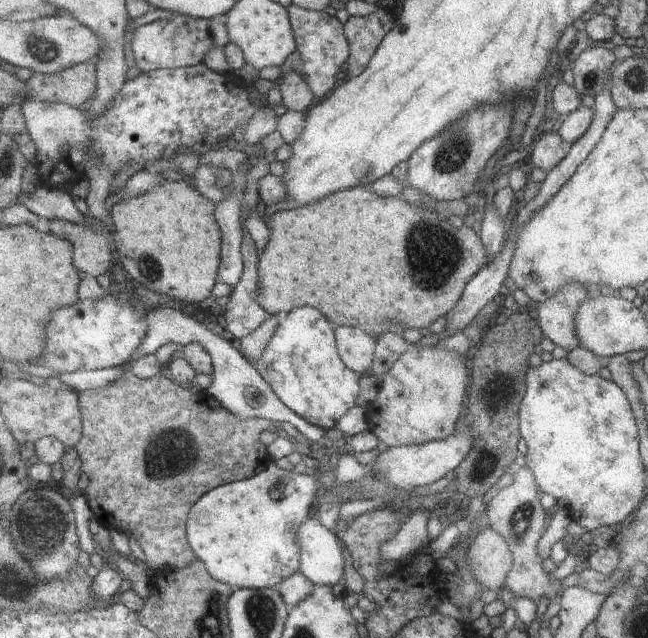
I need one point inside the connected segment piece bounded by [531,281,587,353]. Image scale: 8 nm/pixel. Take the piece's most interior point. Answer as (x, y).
(555, 316)

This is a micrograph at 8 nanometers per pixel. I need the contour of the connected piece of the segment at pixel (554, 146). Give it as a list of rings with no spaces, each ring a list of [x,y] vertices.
[[[557,131],[538,136],[533,145],[532,157],[528,165],[547,172],[552,171],[563,160],[567,149],[562,136]]]

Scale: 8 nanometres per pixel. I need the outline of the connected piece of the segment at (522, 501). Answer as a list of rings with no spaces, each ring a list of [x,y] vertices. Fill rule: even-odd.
[[[528,466],[517,468],[515,478],[517,478],[515,484],[501,490],[488,504],[489,523],[487,528],[499,532],[507,540],[507,544],[513,552],[514,566],[507,577],[506,587],[515,595],[530,598],[535,602],[542,601],[543,598],[552,600],[556,596],[562,597],[564,590],[561,586],[560,576],[555,572],[545,572],[541,566],[543,559],[537,554],[539,540],[543,538],[549,519],[545,509],[541,506],[540,486],[537,478]]]

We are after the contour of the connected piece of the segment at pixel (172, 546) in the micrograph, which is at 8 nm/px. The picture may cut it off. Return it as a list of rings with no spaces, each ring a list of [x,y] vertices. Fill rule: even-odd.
[[[133,373],[121,376],[111,388],[105,390],[87,390],[87,392],[78,393],[79,406],[81,407],[81,419],[83,424],[83,438],[74,447],[79,452],[82,460],[82,472],[86,474],[90,481],[85,490],[85,495],[89,501],[90,507],[97,520],[109,529],[121,531],[127,536],[132,536],[140,545],[140,548],[146,555],[146,563],[154,570],[160,569],[182,569],[193,564],[197,559],[195,552],[191,548],[188,534],[186,531],[190,517],[191,507],[210,490],[221,485],[242,481],[253,478],[255,475],[267,470],[268,464],[273,462],[267,446],[259,440],[261,430],[271,430],[273,422],[265,420],[249,420],[249,418],[237,418],[231,410],[227,410],[217,398],[208,394],[207,390],[191,390],[190,386],[184,386],[175,380],[169,380],[167,375],[160,374],[150,379],[139,378]]]

